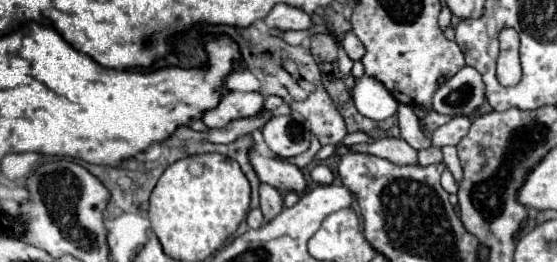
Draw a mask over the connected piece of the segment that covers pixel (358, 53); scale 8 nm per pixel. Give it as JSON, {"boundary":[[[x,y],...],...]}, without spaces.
{"boundary":[[[348,33],[344,39],[342,39],[342,47],[346,51],[346,55],[352,59],[352,61],[360,61],[366,53],[366,49],[362,47],[360,39],[354,35],[354,33]]]}

